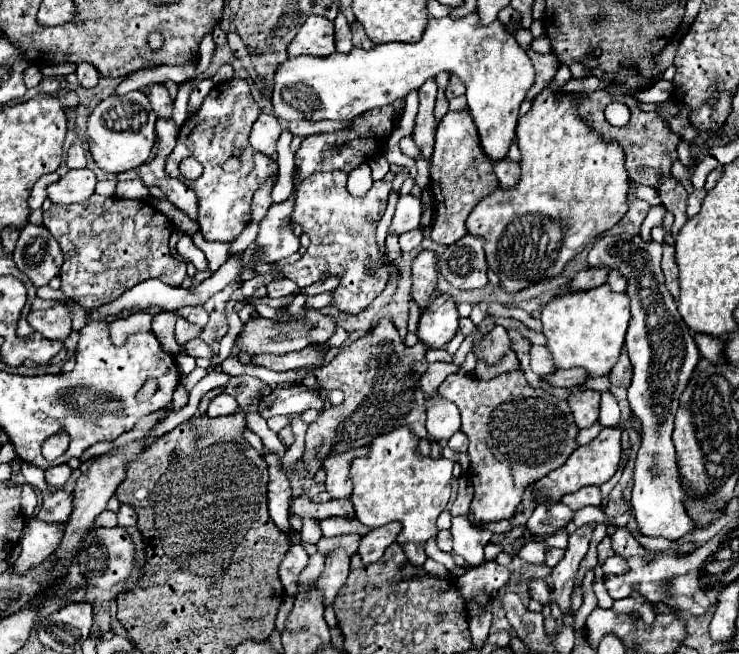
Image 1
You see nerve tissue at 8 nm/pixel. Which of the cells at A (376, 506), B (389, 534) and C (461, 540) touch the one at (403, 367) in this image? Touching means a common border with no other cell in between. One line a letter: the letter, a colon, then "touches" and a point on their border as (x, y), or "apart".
A: touches (397, 428)
B: apart
C: apart

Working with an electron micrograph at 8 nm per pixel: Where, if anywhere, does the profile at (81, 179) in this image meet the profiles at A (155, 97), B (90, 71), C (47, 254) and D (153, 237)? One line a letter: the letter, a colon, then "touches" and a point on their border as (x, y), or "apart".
A: apart
B: apart
C: apart
D: touches (73, 203)

